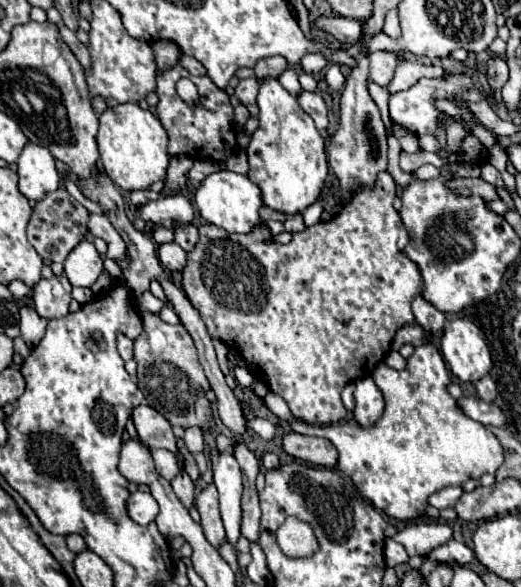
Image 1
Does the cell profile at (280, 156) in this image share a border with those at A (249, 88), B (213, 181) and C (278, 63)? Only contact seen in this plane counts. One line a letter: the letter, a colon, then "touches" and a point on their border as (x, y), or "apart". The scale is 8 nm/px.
A: touches (258, 91)
B: touches (257, 186)
C: touches (268, 77)

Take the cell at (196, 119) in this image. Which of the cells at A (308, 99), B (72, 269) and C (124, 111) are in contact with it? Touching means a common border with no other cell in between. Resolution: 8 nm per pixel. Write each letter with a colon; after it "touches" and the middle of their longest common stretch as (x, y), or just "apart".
A: apart
B: apart
C: touches (165, 131)

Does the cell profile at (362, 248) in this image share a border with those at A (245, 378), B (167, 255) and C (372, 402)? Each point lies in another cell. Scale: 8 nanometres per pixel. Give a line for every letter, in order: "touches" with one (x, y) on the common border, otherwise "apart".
A: touches (250, 372)
B: touches (186, 262)
C: touches (363, 377)

